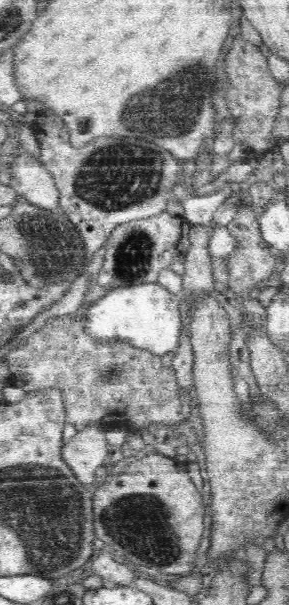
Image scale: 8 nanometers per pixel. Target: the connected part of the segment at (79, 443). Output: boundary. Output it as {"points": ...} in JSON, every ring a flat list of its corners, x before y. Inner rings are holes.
{"points":[[93,426,77,431,64,443,61,457,73,469,77,479,87,486,95,480,97,468,104,466,111,451,105,429]]}

